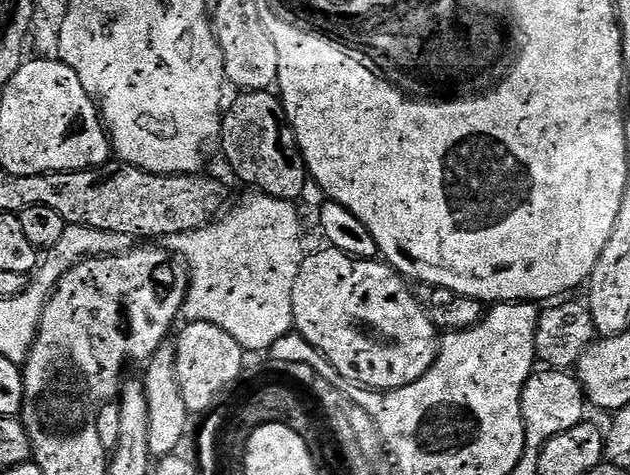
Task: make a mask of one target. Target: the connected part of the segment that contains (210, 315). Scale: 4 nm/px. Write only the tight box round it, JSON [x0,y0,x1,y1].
[170,193,305,352]

